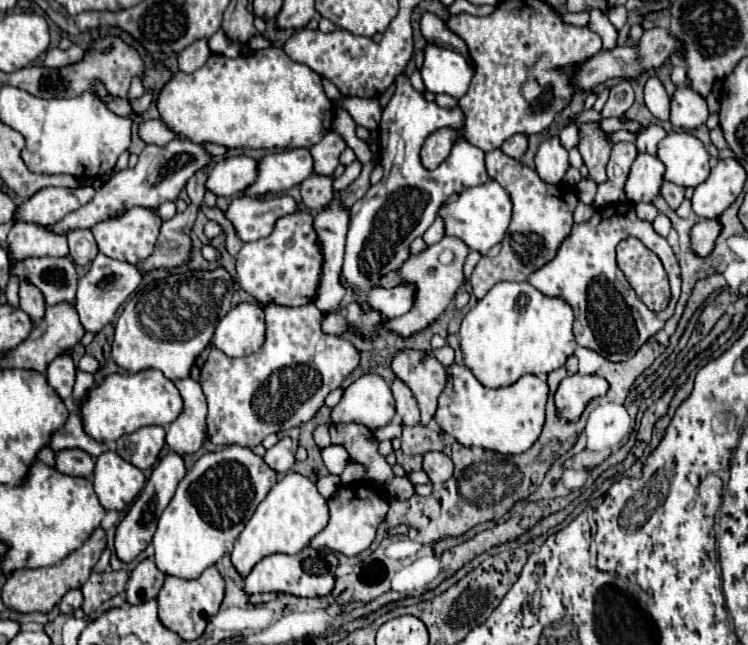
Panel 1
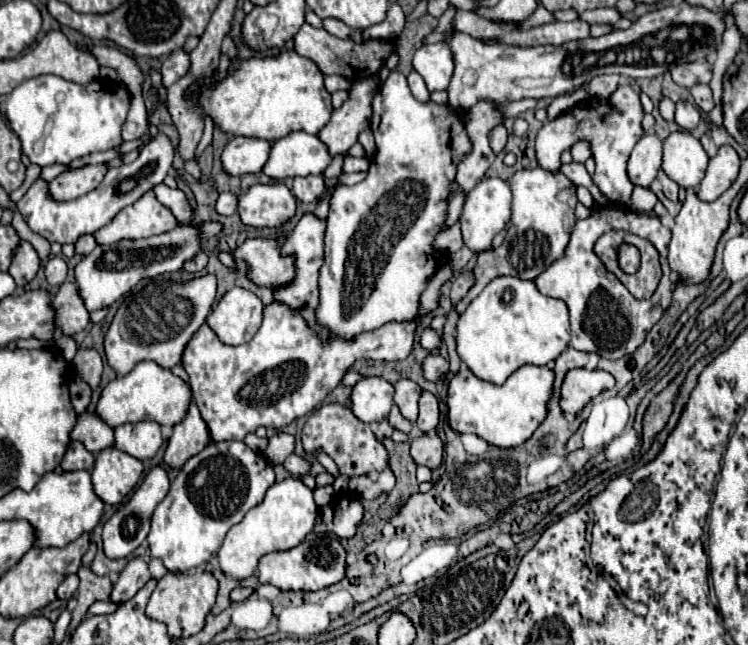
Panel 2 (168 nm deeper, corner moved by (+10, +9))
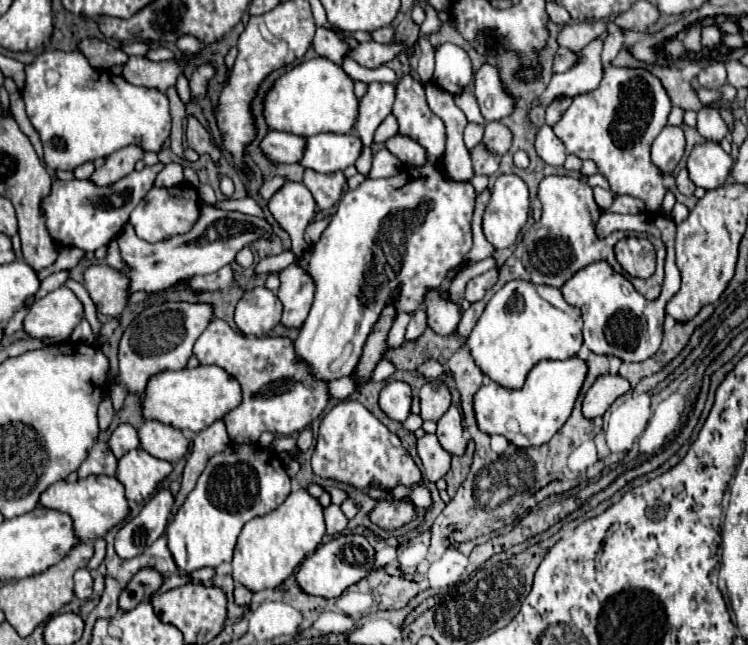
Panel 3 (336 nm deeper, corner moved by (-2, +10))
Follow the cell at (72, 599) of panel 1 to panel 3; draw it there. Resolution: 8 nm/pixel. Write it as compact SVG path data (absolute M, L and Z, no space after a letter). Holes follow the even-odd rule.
M80 568L74 574L74 594L80 600L90 598L90 594L92 594L92 576L90 576L90 572L86 568Z

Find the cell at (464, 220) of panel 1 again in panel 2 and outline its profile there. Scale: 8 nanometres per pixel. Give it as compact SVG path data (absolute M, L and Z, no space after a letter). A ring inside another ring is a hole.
M488 177L488 179L482 179L472 191L468 191L466 201L464 201L464 209L460 215L466 247L470 247L472 251L488 251L492 247L494 235L500 233L510 221L510 215L512 215L510 205L512 205L512 191L504 179Z

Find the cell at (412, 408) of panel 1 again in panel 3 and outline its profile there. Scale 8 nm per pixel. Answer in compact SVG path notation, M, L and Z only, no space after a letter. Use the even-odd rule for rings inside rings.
M442 380L426 382L420 388L418 398L420 398L420 408L422 408L422 412L420 412L422 420L434 420L436 422L450 406L450 392Z

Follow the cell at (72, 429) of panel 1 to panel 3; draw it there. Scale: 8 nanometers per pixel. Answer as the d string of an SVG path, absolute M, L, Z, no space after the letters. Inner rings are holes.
M120 424L108 438L108 446L116 458L124 456L128 450L134 450L140 446L138 432L130 424Z

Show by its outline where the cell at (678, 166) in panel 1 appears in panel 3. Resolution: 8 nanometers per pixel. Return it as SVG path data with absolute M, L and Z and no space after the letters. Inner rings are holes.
M706 140L704 144L696 144L686 160L686 168L690 180L704 188L712 190L722 186L728 180L728 172L732 168L732 158L720 148L718 142Z

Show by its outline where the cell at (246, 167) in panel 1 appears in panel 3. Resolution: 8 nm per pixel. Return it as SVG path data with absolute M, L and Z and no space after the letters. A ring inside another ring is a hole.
M270 130L260 142L260 150L274 164L294 164L304 152L304 138Z

